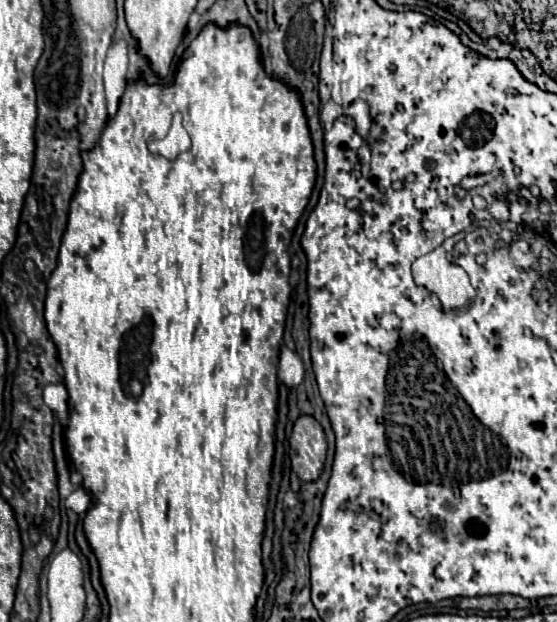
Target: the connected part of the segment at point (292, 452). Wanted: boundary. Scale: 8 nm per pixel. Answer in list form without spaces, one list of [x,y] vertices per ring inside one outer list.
[[[299,415],[289,437],[289,459],[301,481],[319,477],[327,453],[327,439],[311,415]]]

